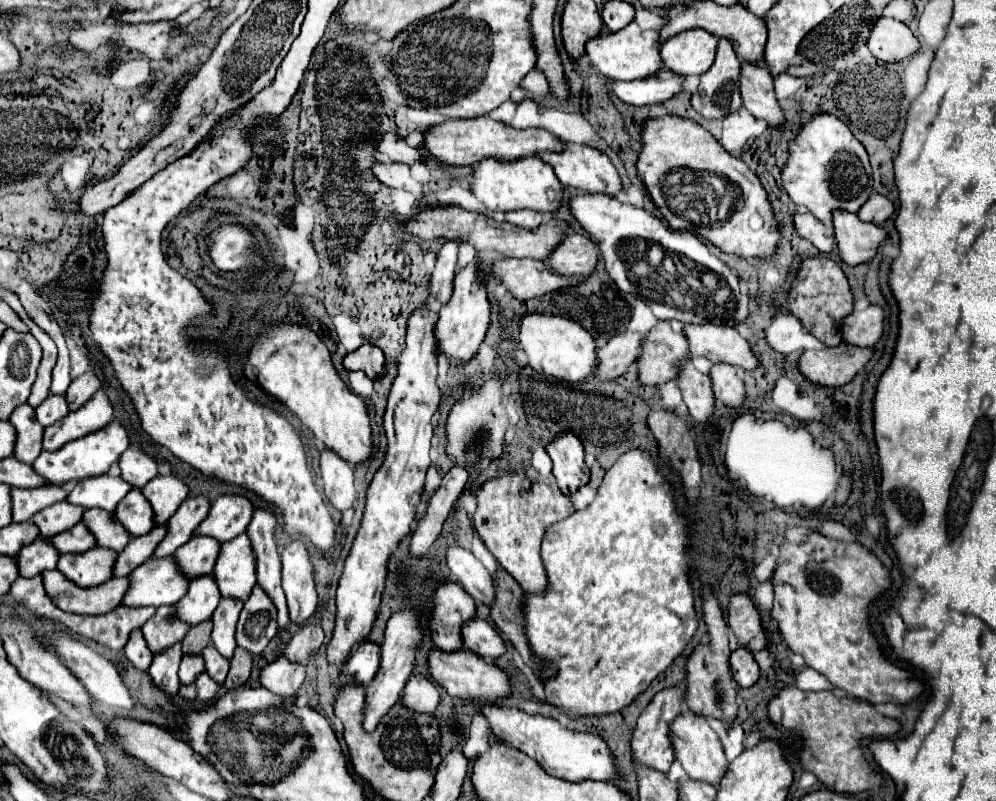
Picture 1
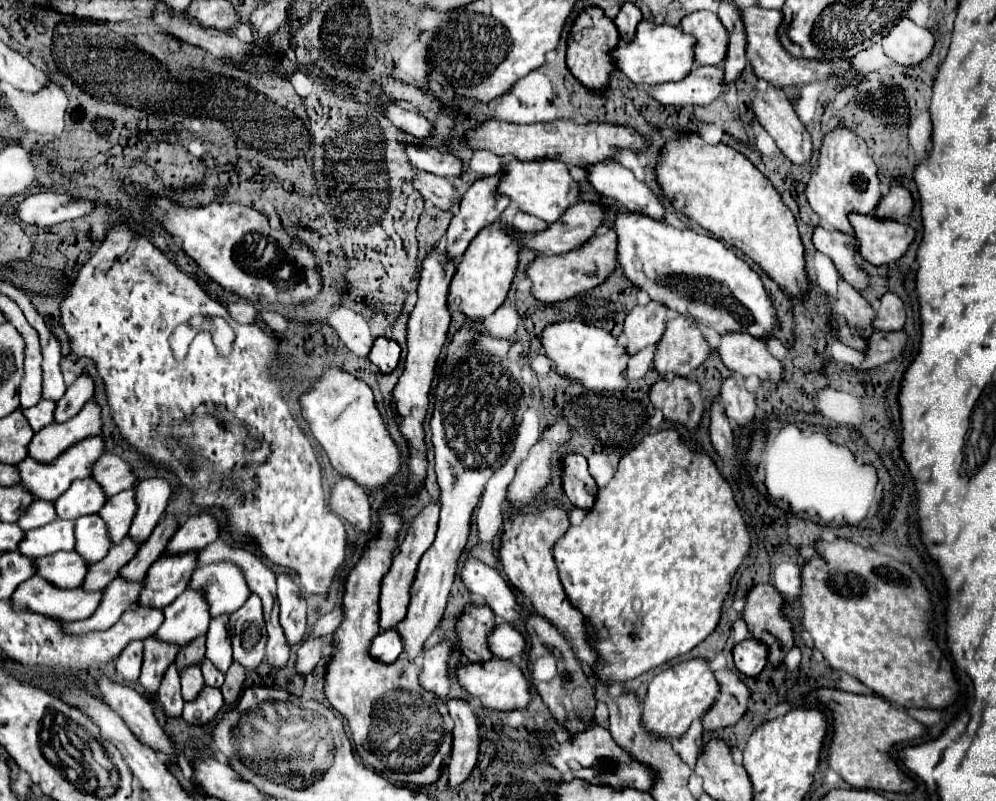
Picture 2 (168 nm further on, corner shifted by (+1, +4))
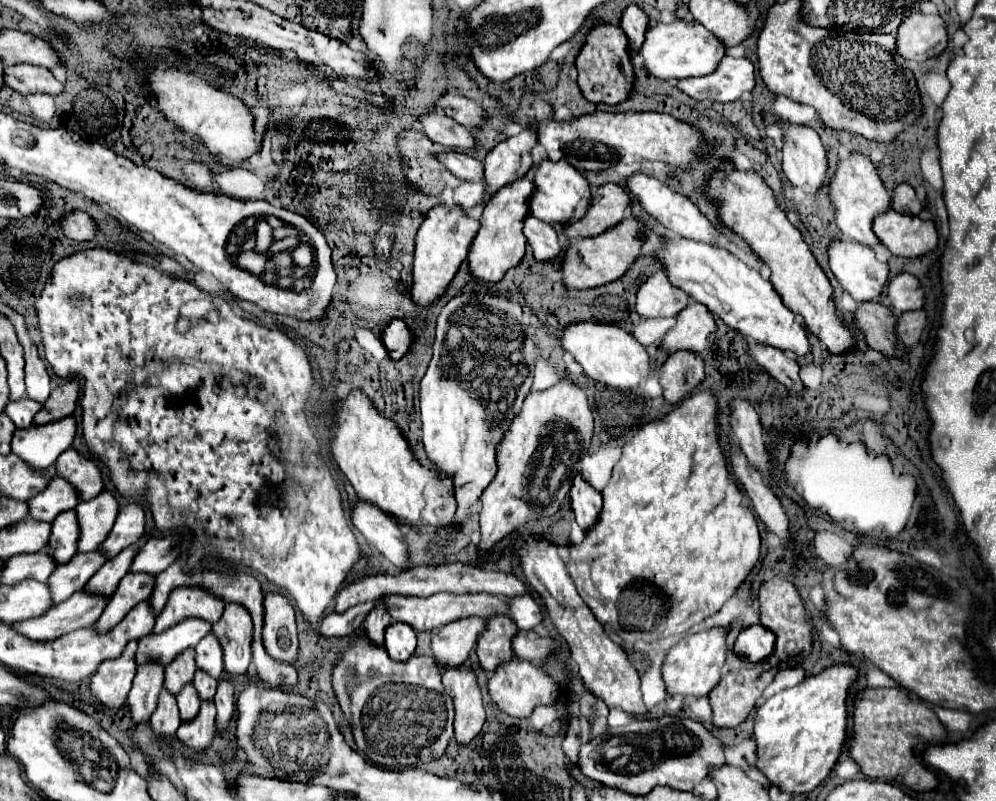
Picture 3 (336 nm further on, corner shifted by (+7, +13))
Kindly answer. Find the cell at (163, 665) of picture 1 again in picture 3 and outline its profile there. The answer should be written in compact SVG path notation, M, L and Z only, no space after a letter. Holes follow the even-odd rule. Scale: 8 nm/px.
M163 690L157 710L153 712L153 718L151 718L151 728L155 736L159 736L161 740L167 740L175 736L179 726L181 726L181 718L177 710L177 700L167 690Z

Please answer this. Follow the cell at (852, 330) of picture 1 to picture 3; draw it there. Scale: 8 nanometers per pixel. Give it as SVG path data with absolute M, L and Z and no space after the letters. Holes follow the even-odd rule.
M905 272L889 282L889 300L891 300L891 306L895 312L917 310L923 306L925 292L923 292L917 276Z

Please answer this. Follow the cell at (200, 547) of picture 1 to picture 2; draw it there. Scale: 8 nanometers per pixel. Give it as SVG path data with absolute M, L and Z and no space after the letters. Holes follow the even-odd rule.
M187 551L187 553L169 553L157 559L157 563L151 565L145 577L145 589L141 593L139 603L151 605L151 607L167 607L173 603L189 585L191 575L197 567L199 553Z

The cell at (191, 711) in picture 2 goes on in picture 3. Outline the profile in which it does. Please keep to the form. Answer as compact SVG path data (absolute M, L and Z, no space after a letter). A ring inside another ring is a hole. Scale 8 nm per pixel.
M213 702L211 706L203 704L201 714L197 714L193 722L181 724L181 728L177 730L177 740L197 754L205 752L211 746L213 736L215 736L215 704Z

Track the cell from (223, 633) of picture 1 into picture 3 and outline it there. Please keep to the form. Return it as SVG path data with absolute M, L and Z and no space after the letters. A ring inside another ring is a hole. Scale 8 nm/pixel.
M207 634L197 646L195 646L195 664L199 670L207 672L215 680L223 674L223 658L221 658L221 646L217 646L217 638L213 634Z

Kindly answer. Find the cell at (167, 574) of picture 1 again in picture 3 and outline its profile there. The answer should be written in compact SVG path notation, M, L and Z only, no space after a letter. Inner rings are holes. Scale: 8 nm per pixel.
M77 592L69 600L53 606L41 616L15 622L13 630L29 640L49 642L77 628L91 626L101 616L103 608L105 608L103 598L93 598L85 592Z

